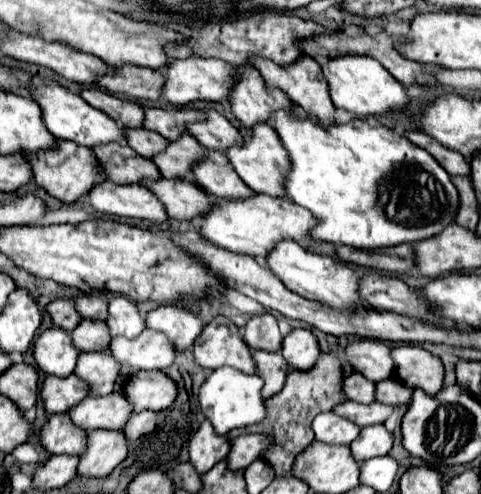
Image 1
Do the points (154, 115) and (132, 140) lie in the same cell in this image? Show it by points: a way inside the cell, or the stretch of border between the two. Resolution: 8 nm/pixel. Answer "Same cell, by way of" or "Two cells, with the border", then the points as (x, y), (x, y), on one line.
Two cells, with the border (143, 127), (147, 130), (155, 131), (157, 132), (157, 134), (161, 134), (161, 136), (163, 136), (163, 138), (166, 138), (168, 141)

